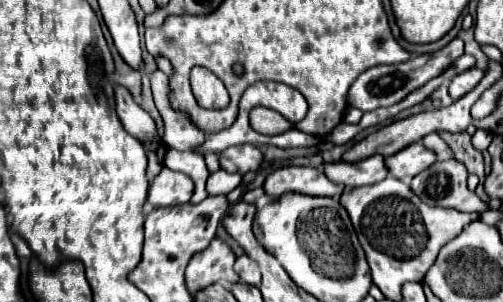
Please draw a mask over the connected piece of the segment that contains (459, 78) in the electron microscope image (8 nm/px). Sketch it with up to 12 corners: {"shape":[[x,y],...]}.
{"shape":[[469,68],[449,84],[449,94],[459,100],[483,78],[483,70]]}

